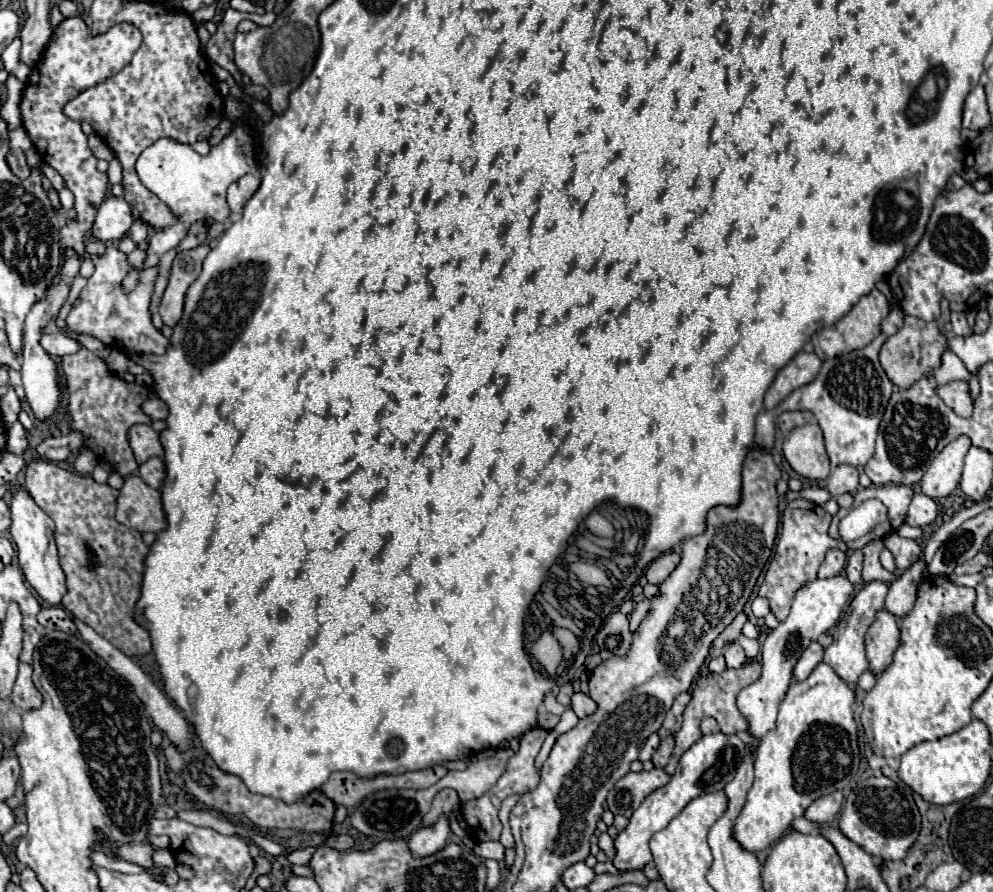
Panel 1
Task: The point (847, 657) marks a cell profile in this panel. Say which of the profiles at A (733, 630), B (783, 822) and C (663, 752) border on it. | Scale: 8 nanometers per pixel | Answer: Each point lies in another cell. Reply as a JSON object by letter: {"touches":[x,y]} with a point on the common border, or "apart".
{"A":"apart","B":{"touches":[837,674]},"C":"apart"}

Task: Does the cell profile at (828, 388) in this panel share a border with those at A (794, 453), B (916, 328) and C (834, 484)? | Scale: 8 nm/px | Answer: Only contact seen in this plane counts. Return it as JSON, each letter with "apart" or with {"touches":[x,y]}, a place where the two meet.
{"A":{"touches":[824,443]},"B":{"touches":[879,352]},"C":{"touches":[848,464]}}

